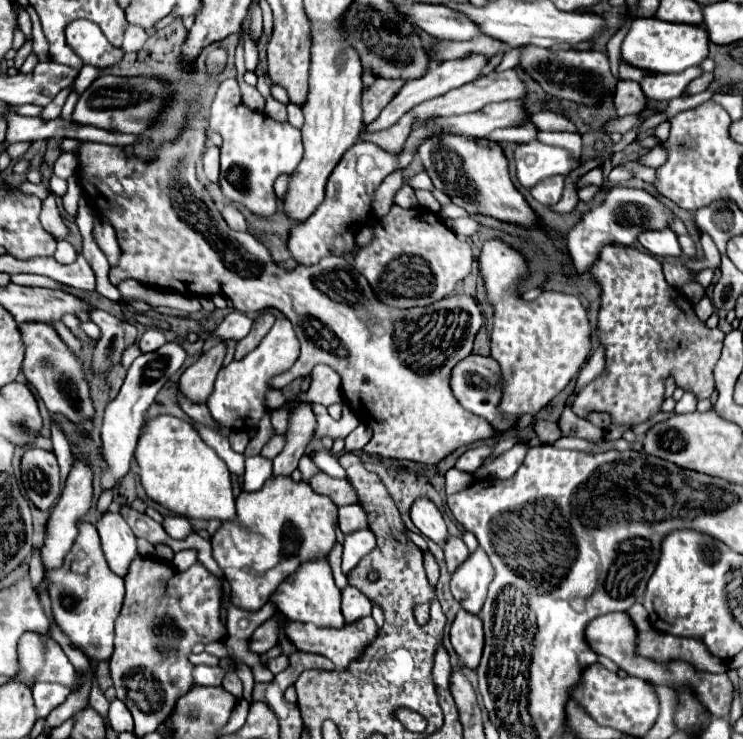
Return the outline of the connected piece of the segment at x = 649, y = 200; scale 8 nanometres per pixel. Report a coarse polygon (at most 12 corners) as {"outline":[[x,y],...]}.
{"outline":[[612,187],[568,235],[578,273],[604,245],[668,227],[672,209],[644,189]]}

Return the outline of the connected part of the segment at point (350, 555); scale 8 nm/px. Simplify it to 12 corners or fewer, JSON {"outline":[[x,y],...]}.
{"outline":[[356,531],[344,541],[342,573],[348,575],[372,549],[376,535]]}

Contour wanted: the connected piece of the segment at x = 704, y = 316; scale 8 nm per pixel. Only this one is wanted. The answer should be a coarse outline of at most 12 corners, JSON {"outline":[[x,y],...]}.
{"outline":[[704,296],[695,305],[698,318],[705,322],[714,313],[711,300]]}

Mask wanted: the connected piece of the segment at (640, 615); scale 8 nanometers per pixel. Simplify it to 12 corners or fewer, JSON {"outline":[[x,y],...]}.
{"outline":[[636,603],[628,613],[638,631],[650,631],[648,613],[642,603]]}

